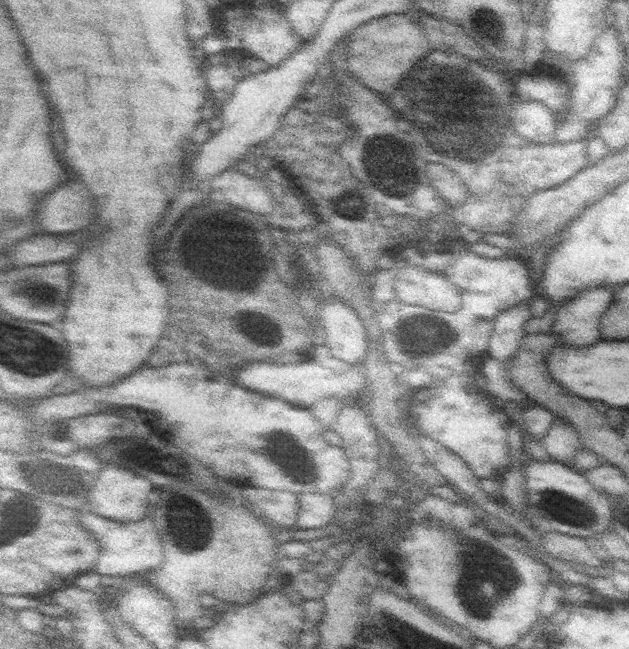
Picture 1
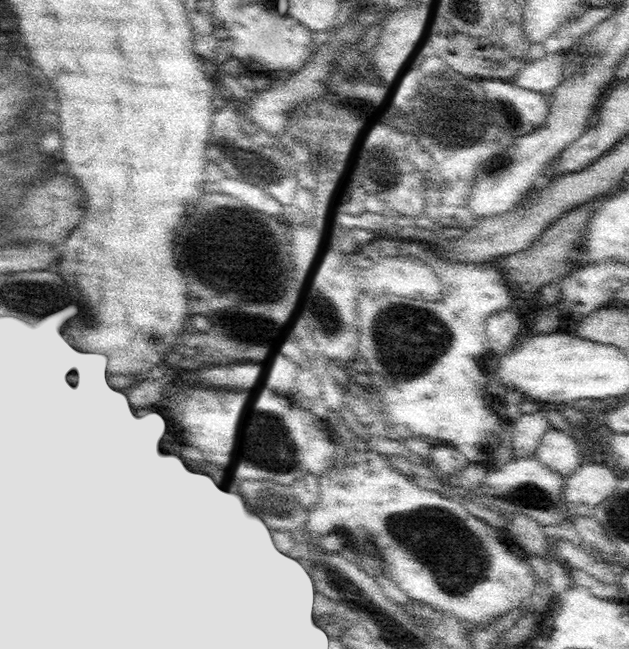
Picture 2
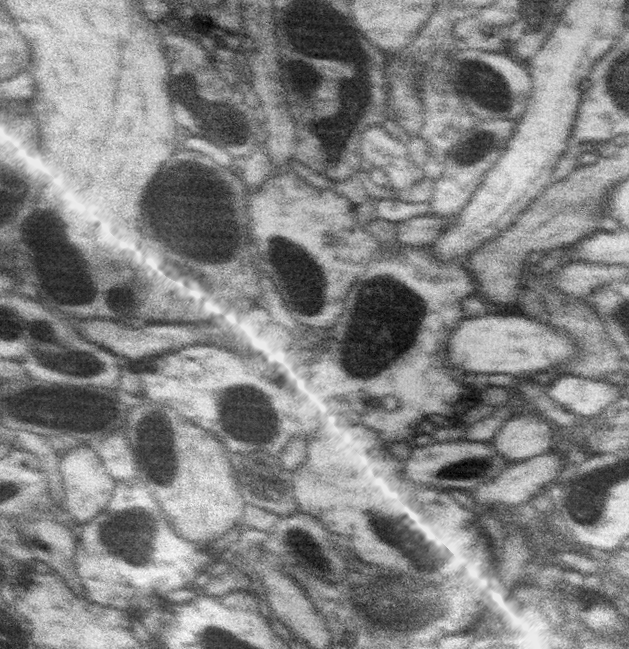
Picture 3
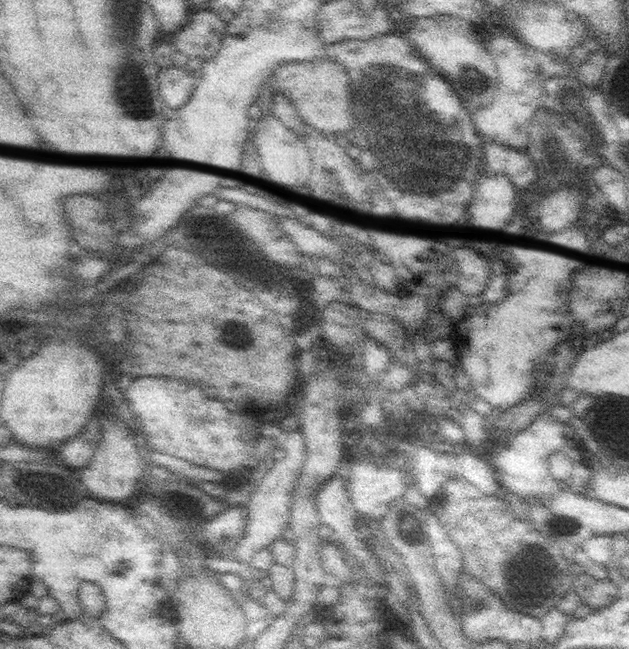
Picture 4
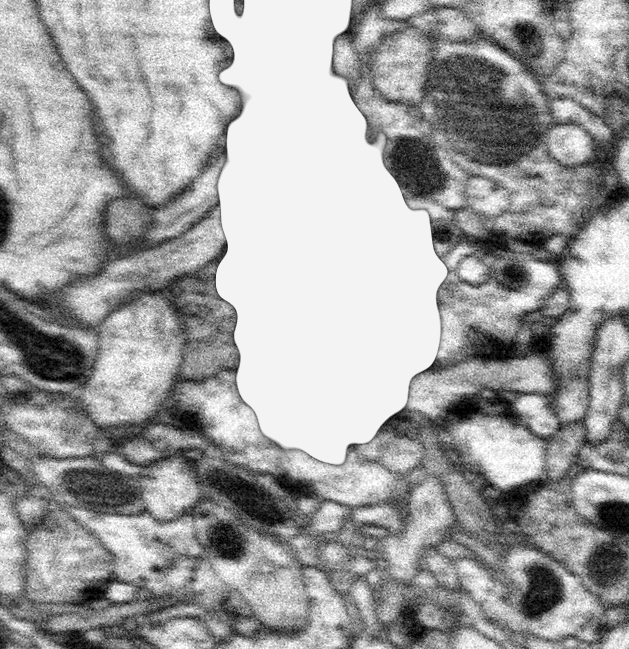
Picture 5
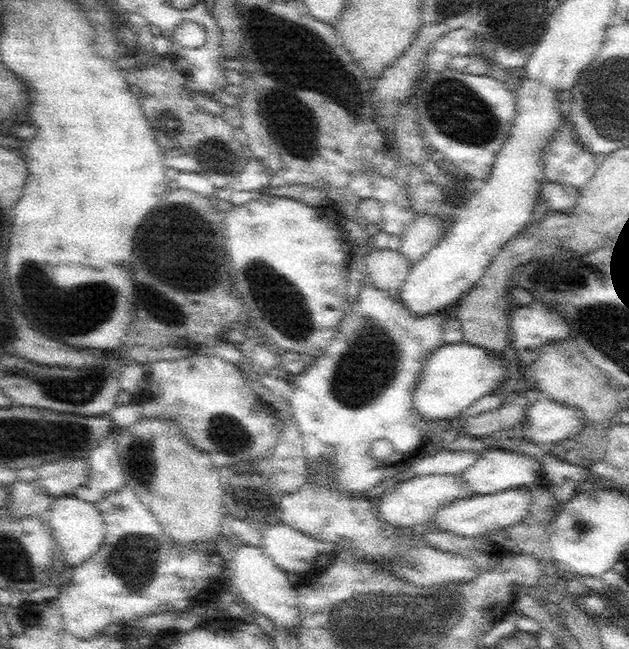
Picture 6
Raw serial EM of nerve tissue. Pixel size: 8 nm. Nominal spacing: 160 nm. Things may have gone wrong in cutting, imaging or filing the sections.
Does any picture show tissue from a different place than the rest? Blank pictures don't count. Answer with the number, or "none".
none

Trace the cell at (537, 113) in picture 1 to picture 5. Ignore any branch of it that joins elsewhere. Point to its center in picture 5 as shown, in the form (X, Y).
(571, 144)

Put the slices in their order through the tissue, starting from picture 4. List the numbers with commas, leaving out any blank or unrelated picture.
4, 5, 1, 2, 3, 6

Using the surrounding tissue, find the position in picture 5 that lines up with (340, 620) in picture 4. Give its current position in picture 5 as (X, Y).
(409, 612)

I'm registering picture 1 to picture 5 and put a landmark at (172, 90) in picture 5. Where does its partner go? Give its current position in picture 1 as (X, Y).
(138, 81)

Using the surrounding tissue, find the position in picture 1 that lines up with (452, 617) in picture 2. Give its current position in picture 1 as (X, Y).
(461, 621)

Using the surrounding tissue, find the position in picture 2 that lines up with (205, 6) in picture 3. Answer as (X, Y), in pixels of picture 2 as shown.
(241, 51)

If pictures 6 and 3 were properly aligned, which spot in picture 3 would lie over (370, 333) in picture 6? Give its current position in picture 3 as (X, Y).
(379, 305)

